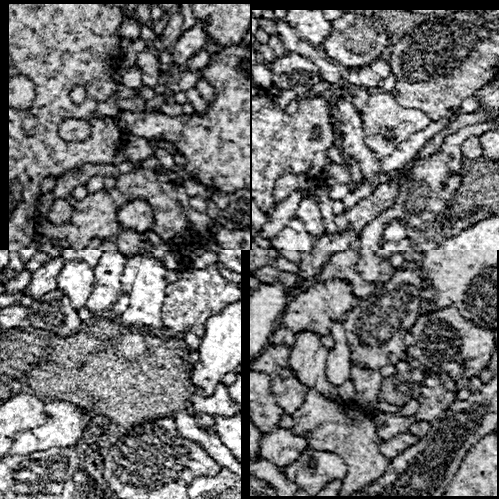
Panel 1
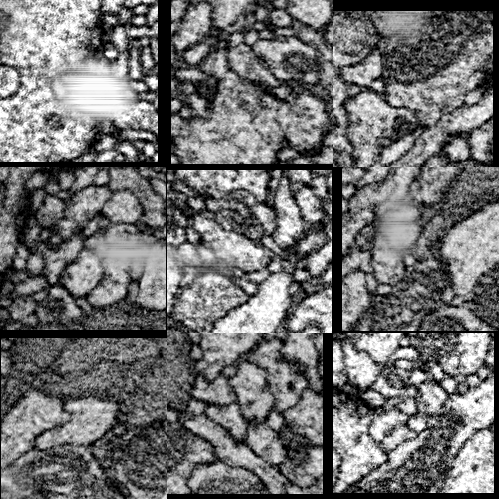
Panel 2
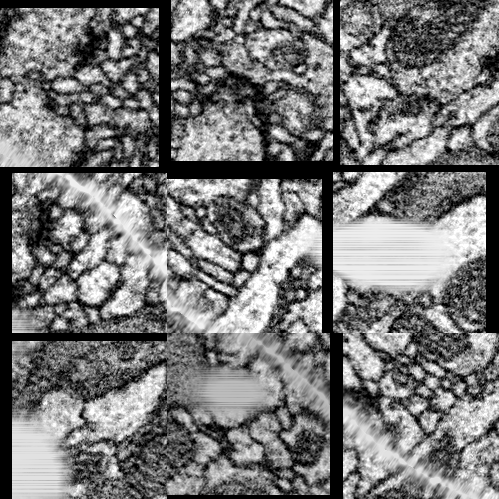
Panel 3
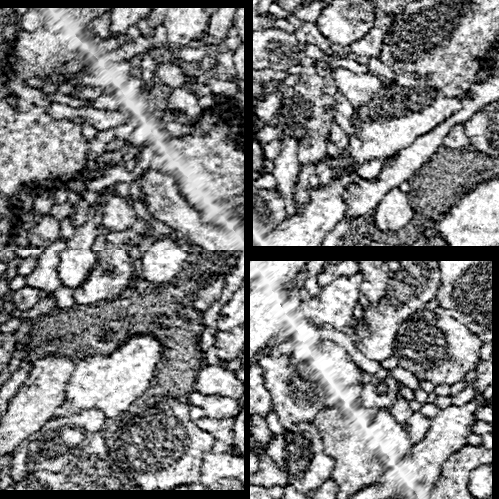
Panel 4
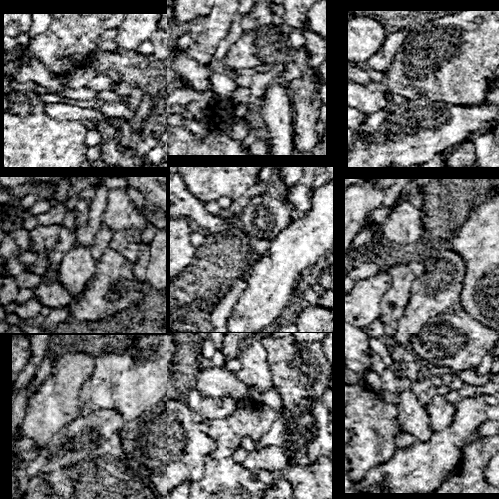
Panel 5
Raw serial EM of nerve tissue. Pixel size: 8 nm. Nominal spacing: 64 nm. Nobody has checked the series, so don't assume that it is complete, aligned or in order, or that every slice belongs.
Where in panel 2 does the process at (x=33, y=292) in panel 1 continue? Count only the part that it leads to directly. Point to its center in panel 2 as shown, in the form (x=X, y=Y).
(x=56, y=260)

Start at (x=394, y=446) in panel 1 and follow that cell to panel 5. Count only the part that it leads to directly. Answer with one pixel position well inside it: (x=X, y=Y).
(x=413, y=417)

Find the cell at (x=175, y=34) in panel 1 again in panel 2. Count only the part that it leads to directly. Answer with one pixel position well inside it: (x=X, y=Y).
(x=176, y=10)

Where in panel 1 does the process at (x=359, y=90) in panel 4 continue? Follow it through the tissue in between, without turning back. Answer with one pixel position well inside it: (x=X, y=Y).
(x=387, y=125)

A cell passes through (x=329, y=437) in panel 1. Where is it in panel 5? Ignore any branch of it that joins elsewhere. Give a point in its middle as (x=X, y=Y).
(x=373, y=422)

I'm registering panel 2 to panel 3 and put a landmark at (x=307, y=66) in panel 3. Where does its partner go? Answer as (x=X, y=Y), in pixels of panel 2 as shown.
(x=312, y=72)

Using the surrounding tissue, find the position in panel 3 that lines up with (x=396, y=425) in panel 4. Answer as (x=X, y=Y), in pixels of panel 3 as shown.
(x=412, y=413)

